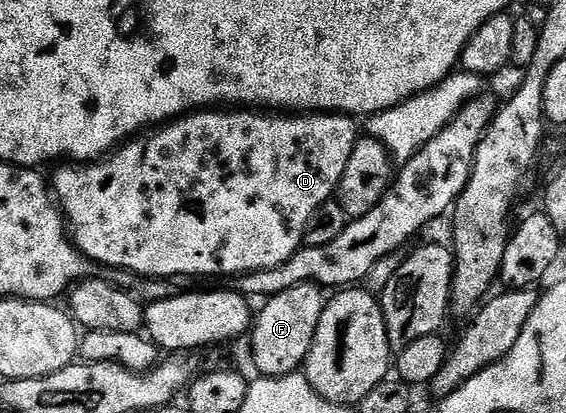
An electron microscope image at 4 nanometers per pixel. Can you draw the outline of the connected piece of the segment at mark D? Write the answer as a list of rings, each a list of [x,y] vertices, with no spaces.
[[[197,110],[189,112],[183,116],[178,116],[174,120],[169,120],[157,127],[152,137],[148,134],[140,134],[135,138],[119,145],[115,150],[108,153],[107,156],[93,160],[91,162],[68,162],[57,170],[53,176],[50,176],[50,187],[63,211],[67,227],[70,229],[70,235],[77,248],[88,257],[89,260],[97,265],[106,264],[111,270],[123,270],[133,274],[139,274],[142,278],[177,278],[176,276],[229,276],[235,278],[244,275],[245,272],[257,272],[266,270],[274,266],[282,266],[290,254],[294,254],[304,244],[304,231],[306,222],[310,222],[310,214],[322,206],[322,202],[333,199],[336,194],[336,187],[342,182],[342,173],[346,171],[346,162],[350,162],[350,154],[354,150],[358,133],[356,133],[357,121],[351,116],[345,116],[338,112],[309,112],[307,114],[277,114],[272,110]]]

